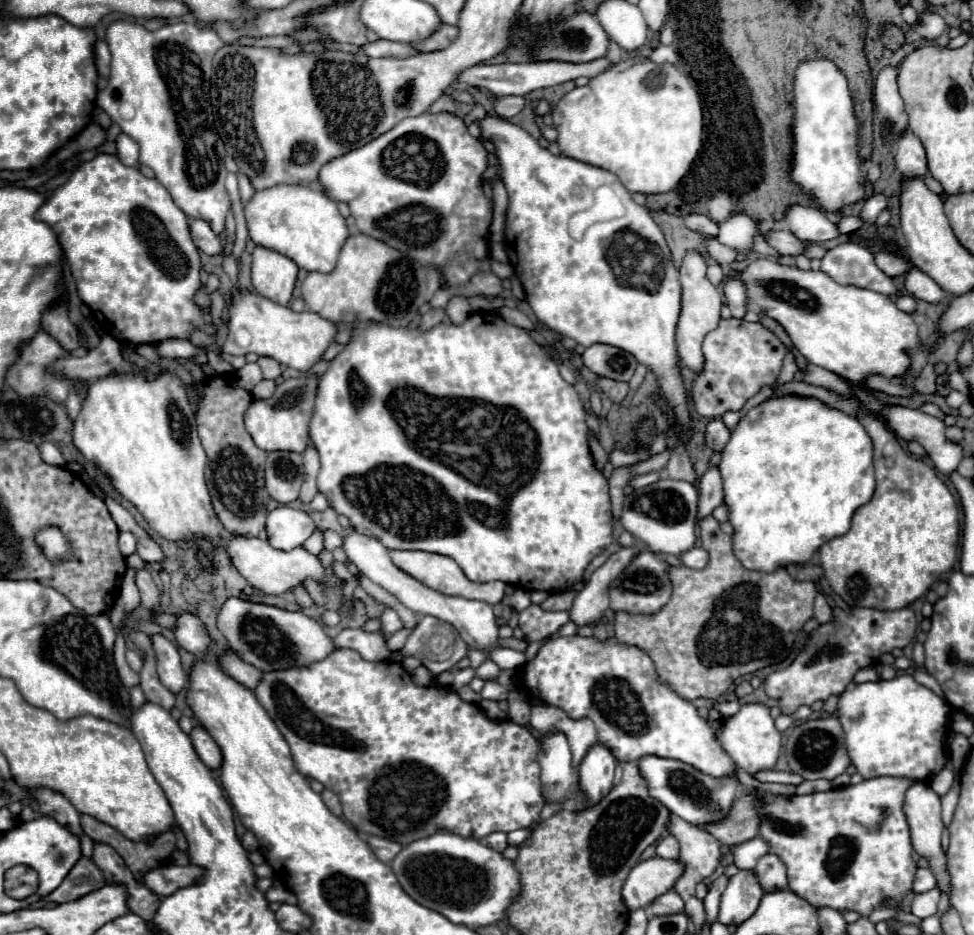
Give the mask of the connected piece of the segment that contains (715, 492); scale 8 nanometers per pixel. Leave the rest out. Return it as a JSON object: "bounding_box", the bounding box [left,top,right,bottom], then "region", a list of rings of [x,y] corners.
{"bounding_box":[698,467,724,519],"region":[[[710,467],[706,475],[700,479],[700,503],[698,503],[698,519],[710,515],[718,505],[724,503],[722,477],[718,467]]]}

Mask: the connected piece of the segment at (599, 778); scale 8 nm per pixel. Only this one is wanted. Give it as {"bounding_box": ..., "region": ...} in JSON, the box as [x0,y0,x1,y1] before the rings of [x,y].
{"bounding_box":[578,743,616,805],"region":[[[596,743],[588,749],[586,757],[578,765],[578,775],[580,775],[580,789],[586,795],[584,805],[598,803],[606,793],[612,789],[612,779],[614,779],[614,769],[616,769],[616,757],[606,749],[606,745]]]}

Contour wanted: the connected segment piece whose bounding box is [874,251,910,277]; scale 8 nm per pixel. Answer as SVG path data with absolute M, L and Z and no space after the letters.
M878 251L878 253L874 253L874 263L878 265L878 269L882 269L888 277L900 277L900 275L904 275L906 271L908 271L908 267L910 267L910 263L896 263L896 259L894 259L894 255L890 255L890 253L884 253L884 251Z

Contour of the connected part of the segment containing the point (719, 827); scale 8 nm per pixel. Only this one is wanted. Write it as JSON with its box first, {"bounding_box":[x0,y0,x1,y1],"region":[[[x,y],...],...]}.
{"bounding_box":[700,789,758,847],"region":[[[752,789],[736,797],[730,813],[722,821],[714,821],[714,825],[700,825],[700,829],[712,833],[714,839],[730,847],[754,839],[758,835],[758,815],[754,803],[756,793],[758,789]]]}

